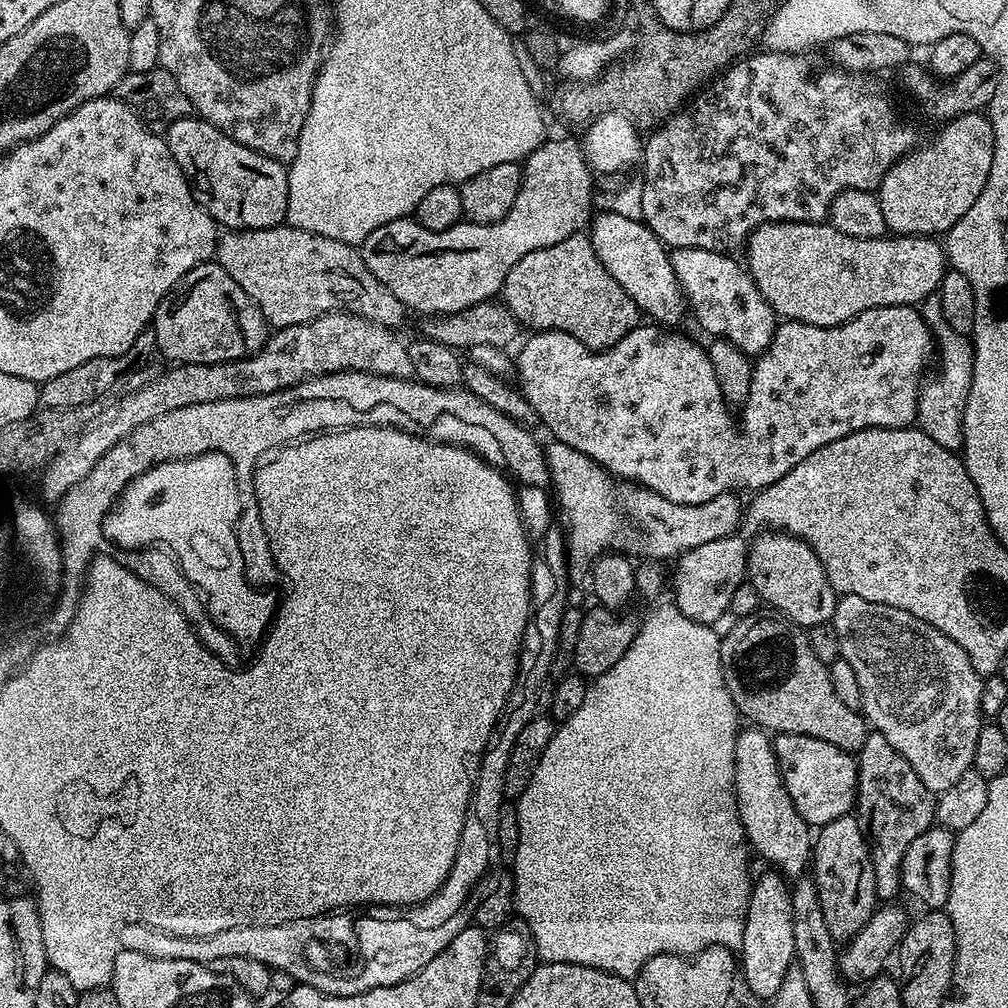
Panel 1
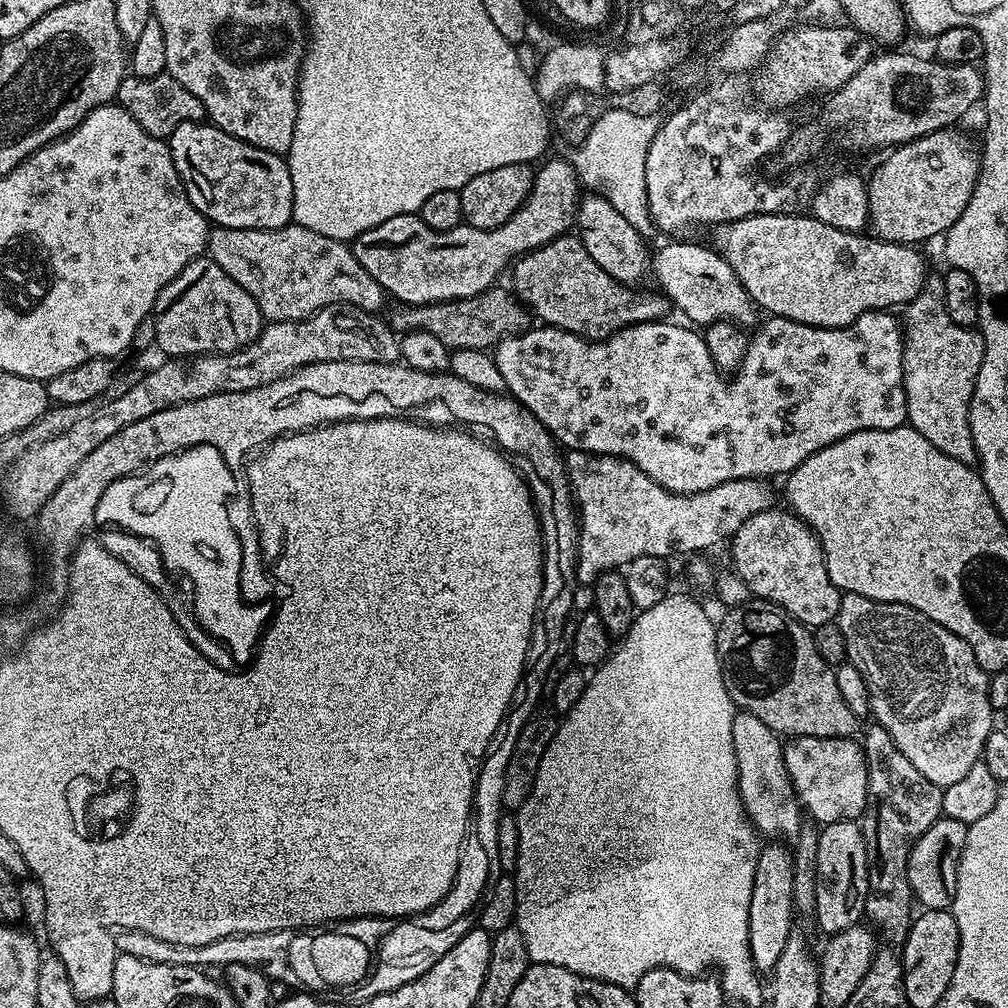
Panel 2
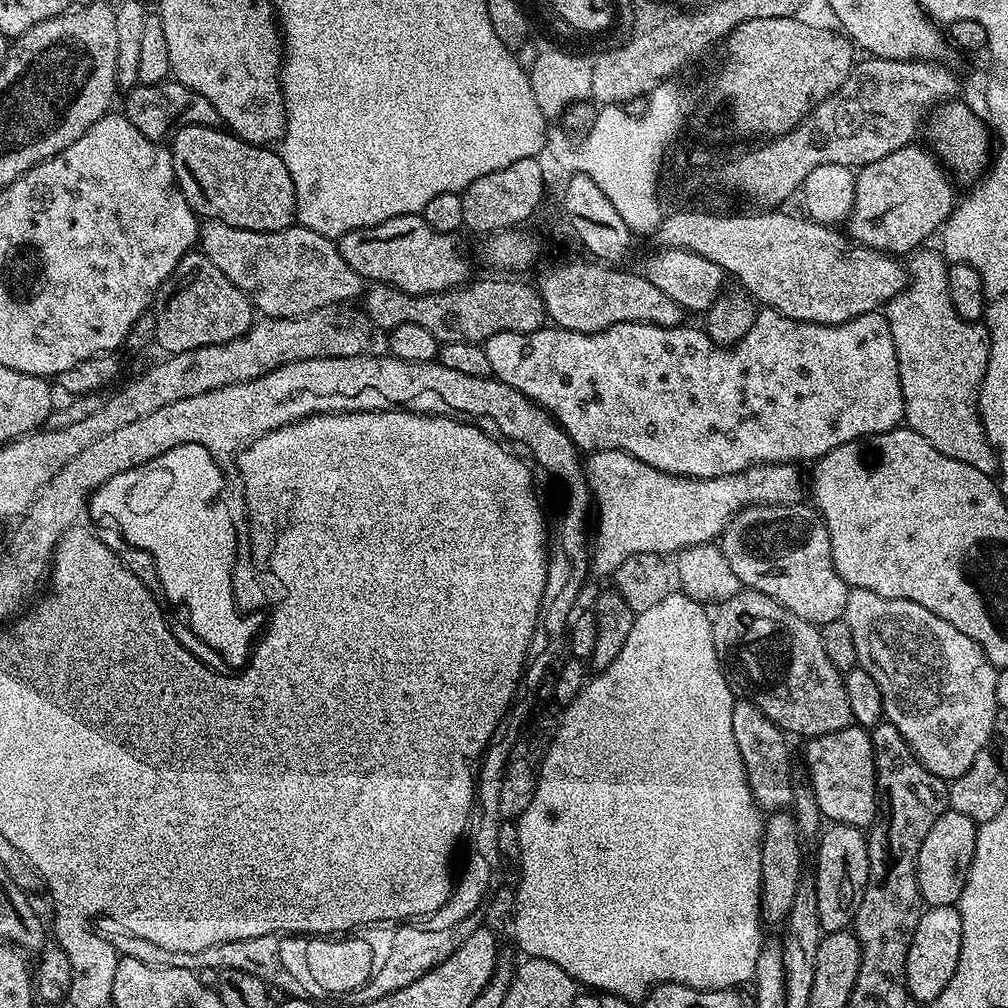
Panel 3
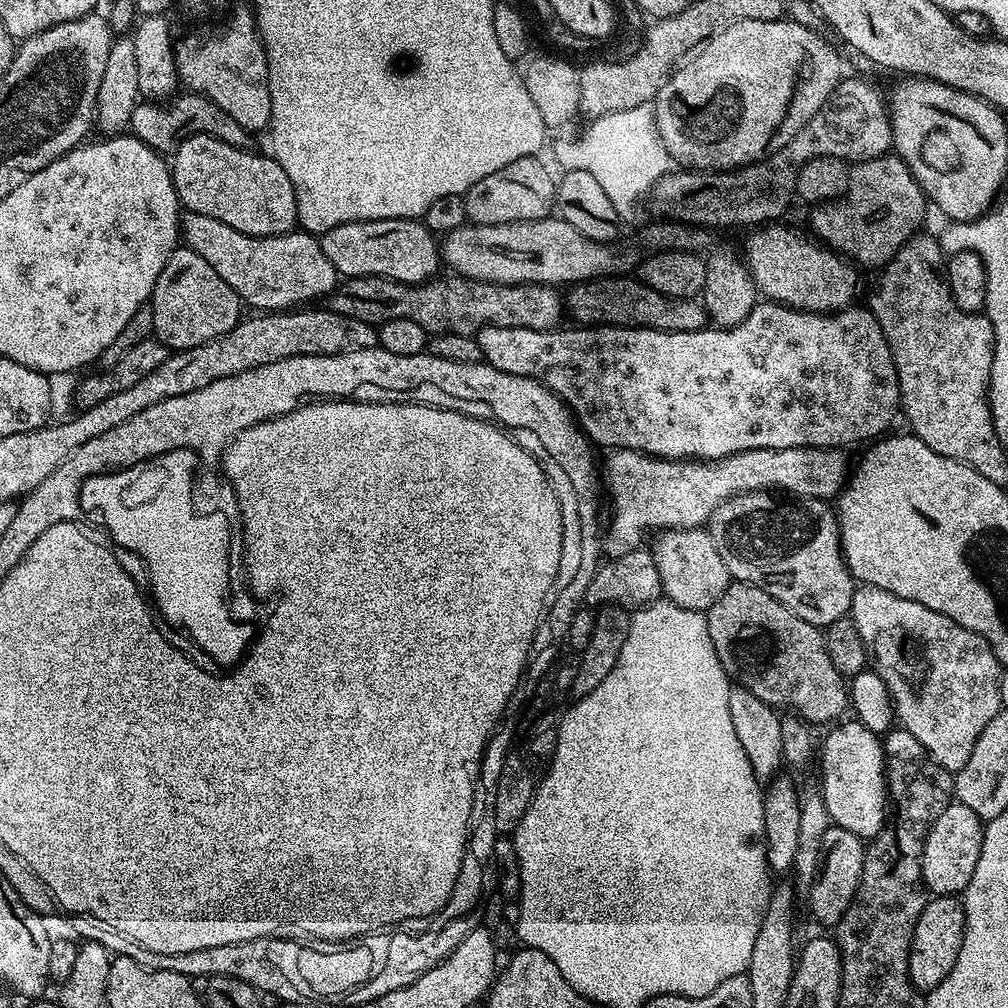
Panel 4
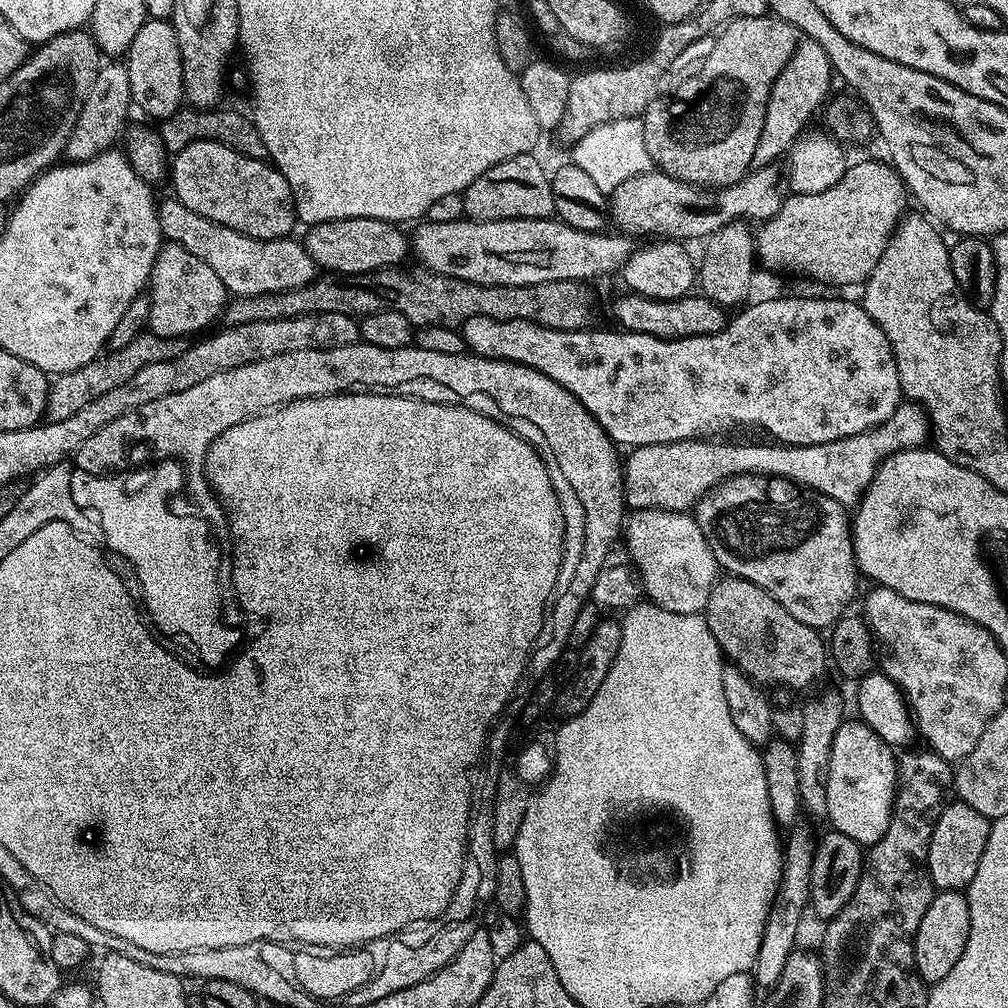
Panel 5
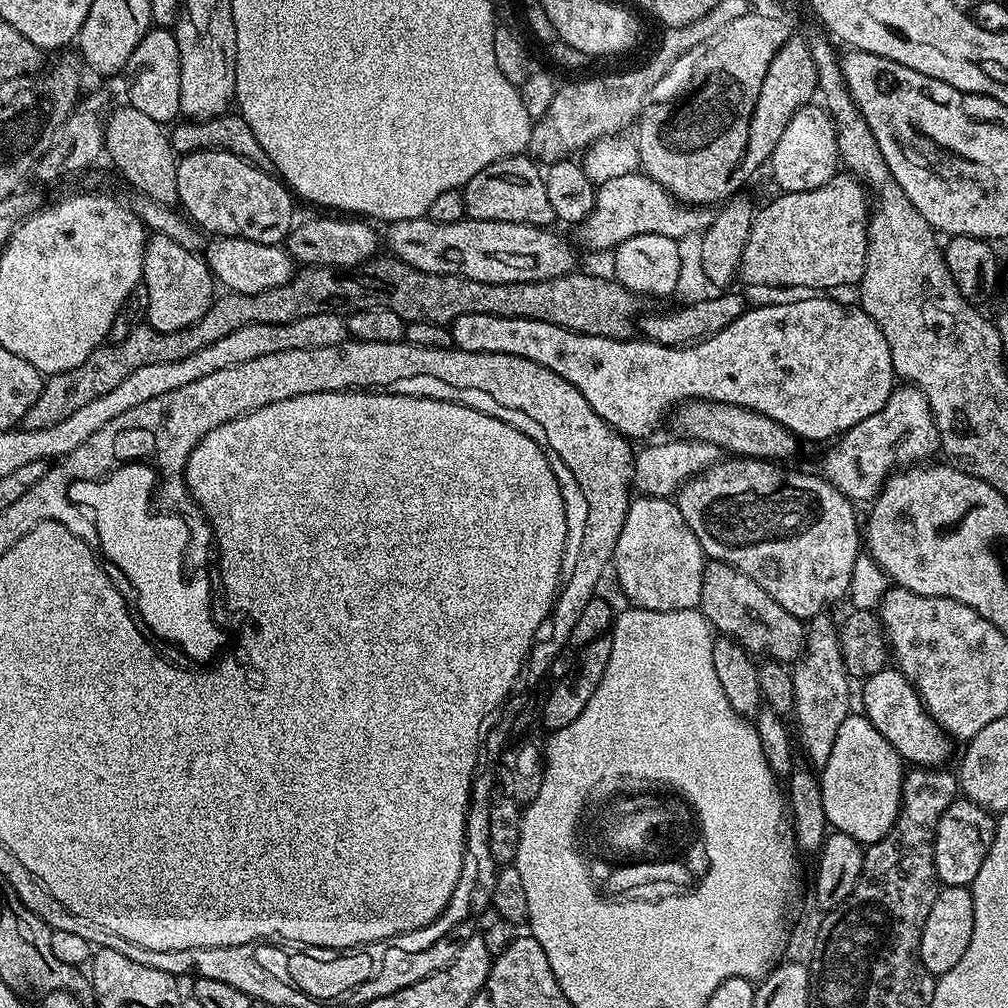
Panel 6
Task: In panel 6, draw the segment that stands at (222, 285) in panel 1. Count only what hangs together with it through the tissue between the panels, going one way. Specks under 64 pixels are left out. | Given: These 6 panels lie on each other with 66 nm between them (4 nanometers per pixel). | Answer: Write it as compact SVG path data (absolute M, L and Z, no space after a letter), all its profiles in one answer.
M152 234L147 237L144 246L144 279L142 281L142 292L148 295L148 308L146 304L147 327L158 330L159 332L173 332L174 330L182 330L186 326L198 322L198 318L202 318L202 314L206 314L212 309L212 301L214 299L214 291L212 292L212 288L214 289L214 277L211 270L208 269L208 263L204 261L203 255L197 254L193 249L178 246L178 242L174 242L174 238L166 238L166 234Z

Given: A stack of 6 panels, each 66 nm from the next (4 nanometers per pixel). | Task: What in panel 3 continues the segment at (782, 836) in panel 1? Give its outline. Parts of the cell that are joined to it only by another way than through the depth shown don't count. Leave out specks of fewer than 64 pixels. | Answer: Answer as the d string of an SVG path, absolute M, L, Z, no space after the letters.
M743 698L733 703L730 726L734 726L734 742L738 742L738 754L742 754L746 778L756 805L762 810L787 809L792 803L790 774L794 763L794 757L788 753L789 737L770 722L758 706Z

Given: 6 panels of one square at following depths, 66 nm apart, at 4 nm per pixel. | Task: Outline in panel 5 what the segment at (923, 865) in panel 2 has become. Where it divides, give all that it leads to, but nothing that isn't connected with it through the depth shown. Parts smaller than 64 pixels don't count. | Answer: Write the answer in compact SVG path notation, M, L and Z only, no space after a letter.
M959 802L944 805L928 843L928 876L932 879L933 889L946 892L967 889L974 874L978 874L978 862L982 862L982 850L986 850L991 829L990 821L978 814L974 806Z

